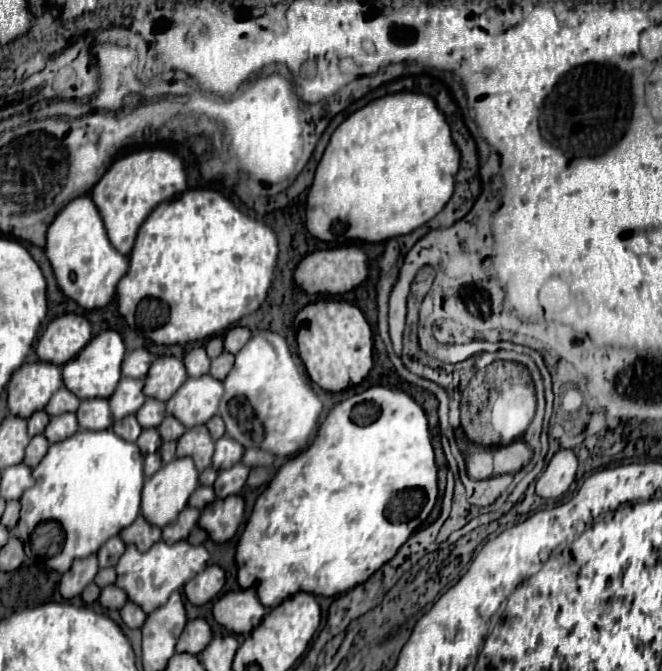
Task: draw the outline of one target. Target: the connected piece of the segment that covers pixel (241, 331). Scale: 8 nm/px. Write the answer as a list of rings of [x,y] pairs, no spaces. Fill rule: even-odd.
[[[233,327],[223,337],[225,349],[235,355],[235,353],[239,353],[243,349],[243,345],[249,341],[249,337],[251,337],[251,331],[247,327]]]

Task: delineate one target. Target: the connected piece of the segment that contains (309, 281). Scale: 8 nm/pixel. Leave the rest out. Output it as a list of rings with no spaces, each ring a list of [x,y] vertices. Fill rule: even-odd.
[[[337,247],[307,255],[295,269],[295,283],[307,293],[347,293],[369,277],[367,255],[359,247]]]

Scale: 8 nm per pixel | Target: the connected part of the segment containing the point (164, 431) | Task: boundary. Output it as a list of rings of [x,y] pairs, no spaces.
[[[167,415],[163,423],[157,427],[157,431],[165,441],[169,441],[169,439],[179,439],[185,433],[185,427],[173,415]]]

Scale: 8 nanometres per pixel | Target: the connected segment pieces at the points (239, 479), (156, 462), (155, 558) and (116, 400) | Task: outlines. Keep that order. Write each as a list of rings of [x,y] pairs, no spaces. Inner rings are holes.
[[[237,463],[235,467],[231,469],[225,469],[225,471],[219,471],[217,475],[217,481],[213,485],[215,489],[215,495],[219,499],[225,499],[227,495],[233,495],[233,493],[239,493],[247,481],[247,475],[249,475],[249,469],[243,465],[243,463]]]
[[[151,453],[151,455],[145,455],[145,465],[143,465],[143,473],[145,477],[151,477],[155,471],[159,471],[163,467],[161,463],[161,455],[159,453]]]
[[[159,541],[145,553],[139,553],[135,545],[127,545],[123,557],[117,563],[115,585],[125,589],[129,599],[139,607],[143,607],[145,613],[151,613],[163,603],[167,603],[169,595],[181,589],[187,583],[187,579],[193,579],[199,571],[203,571],[207,567],[207,561],[209,561],[207,549],[203,545],[189,545],[187,541],[179,541],[173,545]]]
[[[121,377],[113,397],[109,399],[113,419],[123,419],[127,415],[133,415],[139,411],[139,407],[145,403],[145,393],[143,393],[143,381],[141,379],[127,379]]]

